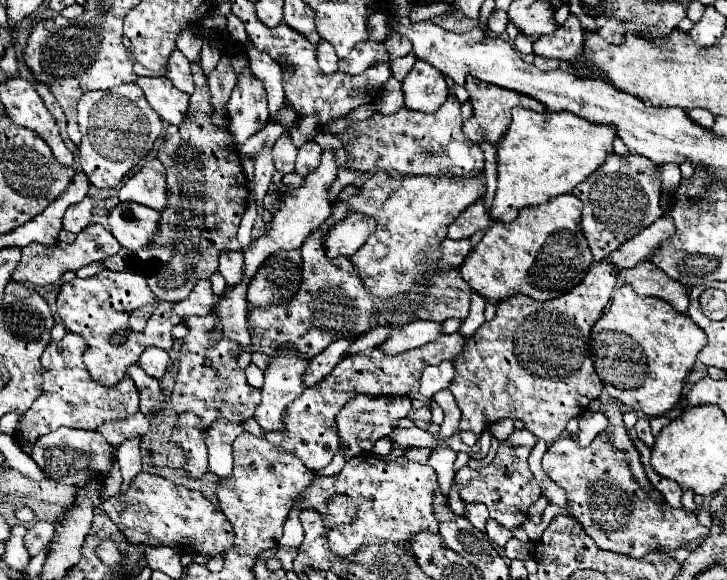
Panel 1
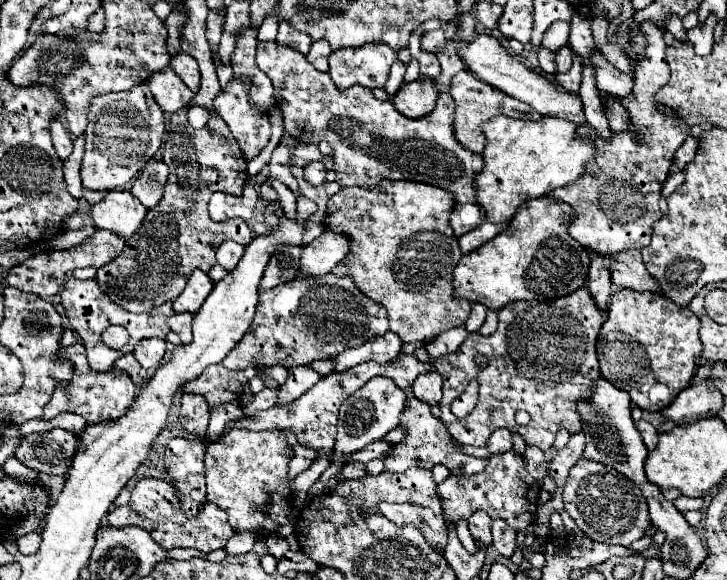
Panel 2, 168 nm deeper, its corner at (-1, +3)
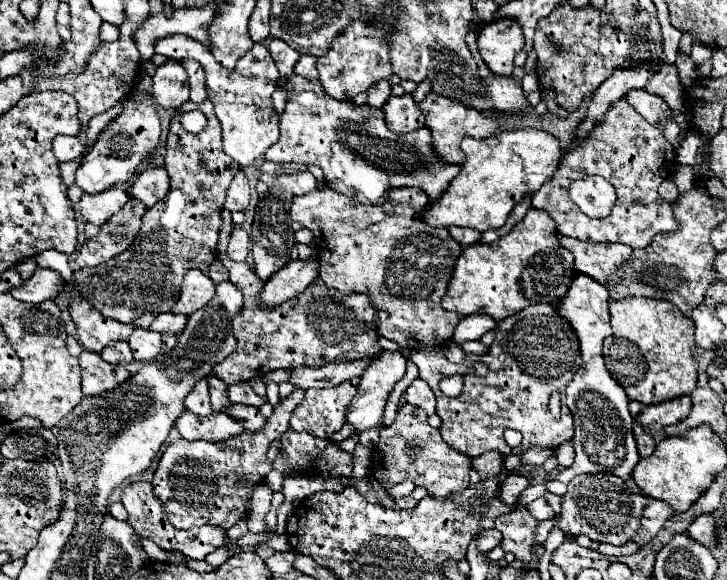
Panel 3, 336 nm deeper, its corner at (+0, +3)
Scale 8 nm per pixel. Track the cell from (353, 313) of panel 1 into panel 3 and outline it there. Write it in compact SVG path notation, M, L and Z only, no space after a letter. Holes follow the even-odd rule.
M221 211L223 225L219 229L217 259L227 267L229 281L243 291L245 303L237 317L231 319L233 335L237 339L237 349L215 365L213 373L219 375L227 385L235 385L249 379L261 379L275 369L295 369L295 367L321 367L331 361L359 361L375 357L379 347L379 333L373 325L375 307L365 295L339 297L335 289L327 289L317 279L317 285L309 285L299 297L275 307L263 309L257 303L259 289L263 281L247 263L235 263L227 257L227 243L231 237L231 213Z

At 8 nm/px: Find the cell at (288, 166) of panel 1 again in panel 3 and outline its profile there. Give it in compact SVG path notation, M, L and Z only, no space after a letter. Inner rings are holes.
M315 189L293 199L291 207L291 219L299 221L315 235L319 277L323 283L343 295L365 293L377 309L379 335L411 349L443 347L459 323L457 313L449 313L441 307L441 297L449 285L461 245L447 233L447 229L431 229L431 225L427 227L423 221L413 217L419 209L425 209L427 203L429 199L421 189L393 189L385 205L365 205L333 189Z

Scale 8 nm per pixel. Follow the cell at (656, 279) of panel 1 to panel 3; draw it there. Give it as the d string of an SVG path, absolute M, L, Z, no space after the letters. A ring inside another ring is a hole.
M559 235L559 243L575 257L575 271L585 273L605 285L607 277L631 255L631 247L623 243L585 243Z

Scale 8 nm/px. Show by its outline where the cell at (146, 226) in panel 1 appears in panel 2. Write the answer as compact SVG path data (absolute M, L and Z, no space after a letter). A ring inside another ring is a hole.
M128 189L108 191L100 203L92 205L92 219L96 227L108 229L126 241L142 225L146 213L148 209Z

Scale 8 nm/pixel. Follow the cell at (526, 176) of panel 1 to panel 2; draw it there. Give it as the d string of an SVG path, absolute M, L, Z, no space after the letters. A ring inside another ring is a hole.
M498 115L492 121L482 125L482 131L486 135L486 149L484 149L484 169L480 175L476 175L476 201L484 207L486 219L490 223L508 223L516 209L536 197L548 195L550 191L558 187L566 187L578 177L582 177L586 163L592 163L596 159L596 147L590 137L578 137L578 125L560 117L540 117L538 121L522 121L522 119L512 119L506 115Z

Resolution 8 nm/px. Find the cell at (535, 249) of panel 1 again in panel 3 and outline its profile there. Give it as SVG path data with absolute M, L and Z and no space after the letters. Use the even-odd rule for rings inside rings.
M531 209L527 217L499 241L463 249L441 305L459 317L483 313L501 321L529 305L559 301L575 275L573 257L559 245L551 217Z

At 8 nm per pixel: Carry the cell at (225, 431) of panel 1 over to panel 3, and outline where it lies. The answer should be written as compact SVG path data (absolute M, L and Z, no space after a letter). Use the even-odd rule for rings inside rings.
M217 375L209 377L209 391L211 391L211 407L215 413L221 413L225 407L231 405L231 401L227 399L227 385Z

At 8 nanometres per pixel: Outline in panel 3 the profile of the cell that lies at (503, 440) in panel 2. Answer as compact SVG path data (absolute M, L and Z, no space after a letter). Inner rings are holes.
M489 451L479 457L471 457L471 469L475 469L481 477L497 477L503 469L501 453Z

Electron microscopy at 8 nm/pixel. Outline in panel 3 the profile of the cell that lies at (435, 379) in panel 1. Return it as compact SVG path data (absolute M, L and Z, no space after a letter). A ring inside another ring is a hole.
M415 379L411 387L403 393L403 397L405 397L405 403L421 407L427 415L435 413L435 395L423 379Z

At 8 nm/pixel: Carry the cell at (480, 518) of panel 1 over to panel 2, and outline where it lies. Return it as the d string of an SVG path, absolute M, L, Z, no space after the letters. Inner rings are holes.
M474 511L468 519L468 525L470 525L470 533L474 539L490 545L492 543L492 533L490 533L490 525L492 525L492 519L488 517L488 513L484 511Z

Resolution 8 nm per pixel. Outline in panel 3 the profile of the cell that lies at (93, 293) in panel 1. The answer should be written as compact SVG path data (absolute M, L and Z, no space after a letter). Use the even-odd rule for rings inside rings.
M85 299L71 303L71 317L77 325L77 335L83 347L93 353L101 353L109 341L127 339L133 327L149 327L153 321L153 315L143 315L139 321L135 321L135 325L123 325L99 315L99 311L93 309Z

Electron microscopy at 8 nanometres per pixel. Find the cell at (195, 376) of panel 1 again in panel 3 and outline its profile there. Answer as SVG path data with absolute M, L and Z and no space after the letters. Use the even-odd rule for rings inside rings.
M161 313L153 319L153 323L149 325L149 329L159 331L159 333L171 333L171 335L179 335L183 331L183 327L187 325L187 317L185 315L175 315L175 313Z

